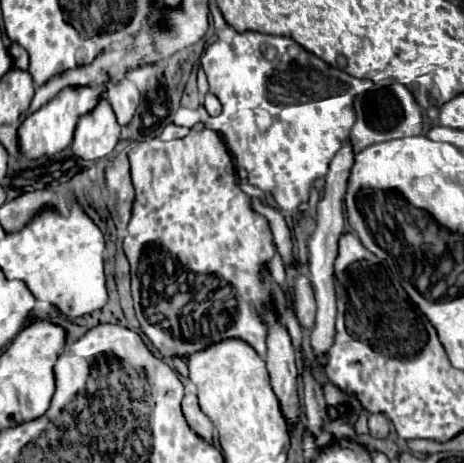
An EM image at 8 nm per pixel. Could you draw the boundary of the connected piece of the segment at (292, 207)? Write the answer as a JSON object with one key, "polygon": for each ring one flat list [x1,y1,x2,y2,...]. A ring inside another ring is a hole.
{"polygon":[[254,31,236,33,230,43,214,41,202,55,202,67,206,71,210,93,214,93,222,103,222,113,218,117,210,117,202,121,208,129,222,135,228,151,234,157,236,167,244,167,248,171,248,183,270,193,280,211,296,211,300,203,308,201,310,187,316,177,324,177,328,173,328,163,336,155,336,151,348,139,350,129,356,121,352,101,358,93,364,93,372,87,372,81,358,79,348,75,346,71,332,67,304,51,290,37,264,35],[262,45,268,45,268,57,262,53],[256,109,264,109,272,115,272,125,266,131,260,131,256,123]]}

